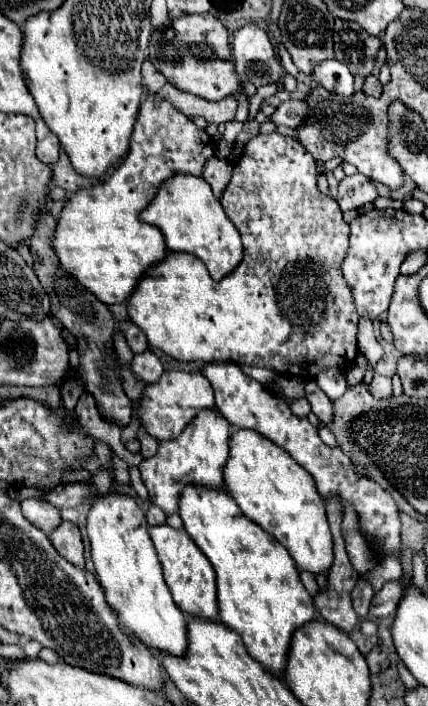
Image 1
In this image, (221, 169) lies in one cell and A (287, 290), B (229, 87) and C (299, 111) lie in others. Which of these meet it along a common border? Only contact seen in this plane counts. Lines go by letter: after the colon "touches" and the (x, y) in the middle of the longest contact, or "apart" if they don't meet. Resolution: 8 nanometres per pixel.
A: touches (229, 179)
B: apart
C: apart

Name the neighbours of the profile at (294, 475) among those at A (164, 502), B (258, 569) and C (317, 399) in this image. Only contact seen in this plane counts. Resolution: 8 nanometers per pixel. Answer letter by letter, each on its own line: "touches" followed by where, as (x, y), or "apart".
A: touches (226, 458)
B: touches (262, 528)
C: apart

